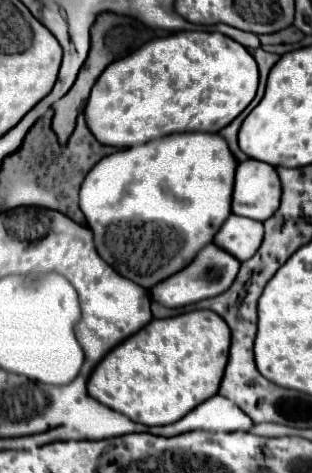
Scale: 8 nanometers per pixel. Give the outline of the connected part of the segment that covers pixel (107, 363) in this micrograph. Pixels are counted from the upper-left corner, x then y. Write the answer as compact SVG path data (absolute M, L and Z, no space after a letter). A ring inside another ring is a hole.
M193 310L165 320L151 320L143 330L129 336L97 364L87 390L95 400L125 414L133 422L141 422L145 426L165 426L181 420L195 406L217 394L229 356L229 344L231 330L213 310Z

